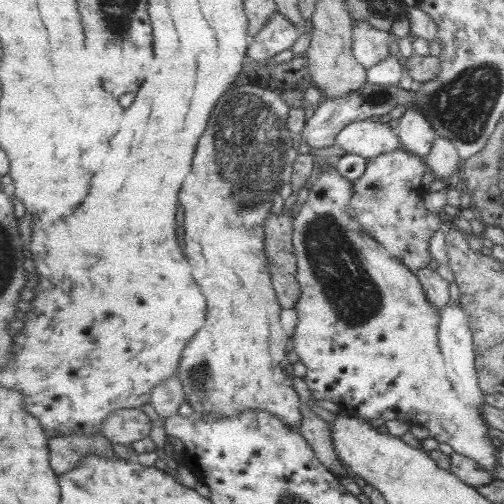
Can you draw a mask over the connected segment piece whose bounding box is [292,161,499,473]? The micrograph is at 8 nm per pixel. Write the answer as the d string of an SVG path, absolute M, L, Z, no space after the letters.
M330 163L327 168L322 168L320 176L309 190L307 200L304 202L298 215L294 217L293 223L293 251L297 260L296 280L300 285L301 293L294 310L298 313L298 324L294 328L294 341L292 351L300 357L300 362L306 367L305 382L311 395L318 400L327 400L335 402L341 410L348 411L351 415L358 415L365 419L383 418L384 420L403 420L410 423L410 426L417 424L424 426L429 432L429 438L433 438L438 443L446 443L452 447L454 453L463 454L473 458L483 469L488 472L494 472L498 459L499 444L496 440L489 437L489 427L486 420L480 413L464 404L458 396L458 393L450 385L448 374L446 373L443 354L440 351L438 330L441 316L434 304L426 299L424 289L418 280L418 277L408 270L405 264L402 264L397 258L390 256L387 250L376 242L369 234L362 232L358 223L349 217L348 207L354 202L354 193L350 180L342 177L335 169L335 163Z

